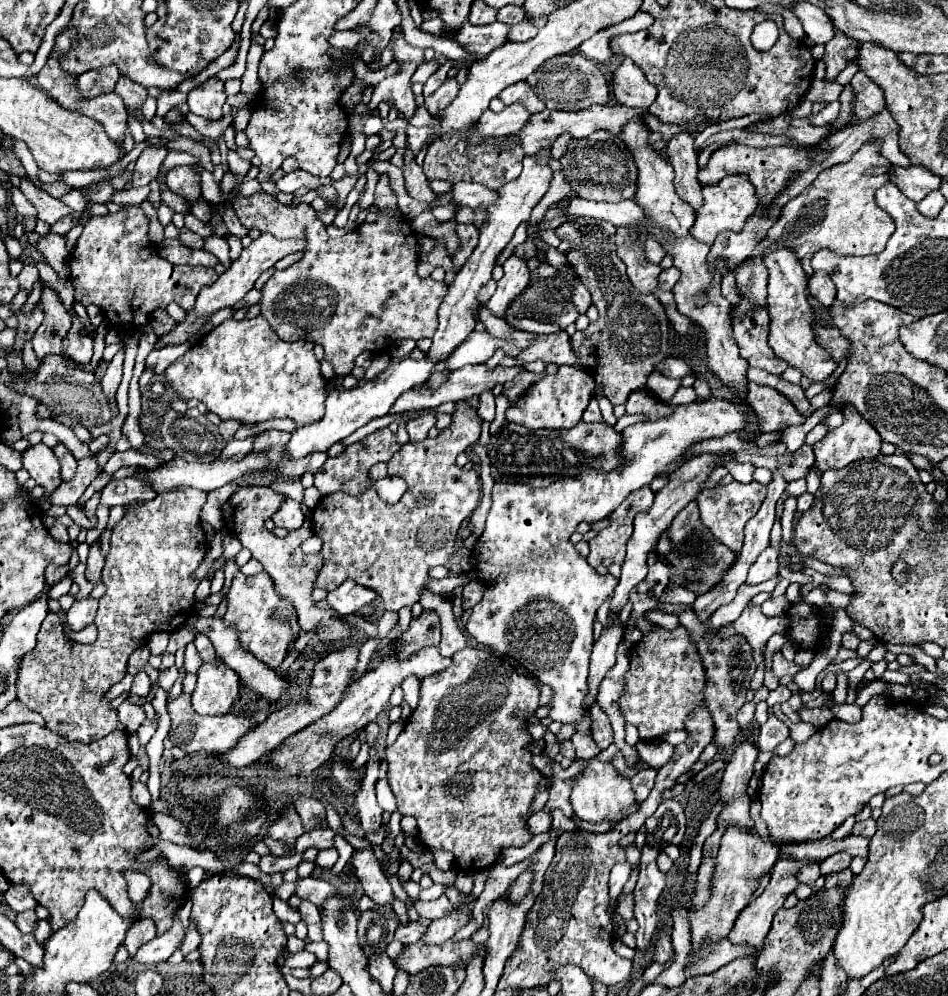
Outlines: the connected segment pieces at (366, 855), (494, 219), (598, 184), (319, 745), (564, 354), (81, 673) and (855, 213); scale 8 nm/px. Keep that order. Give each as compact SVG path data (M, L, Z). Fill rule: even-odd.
M356 850L352 854L352 864L356 868L356 876L364 888L364 892L376 902L376 904L392 904L394 892L390 882L386 880L376 856L372 850Z
M526 156L522 174L514 182L508 182L502 188L498 188L500 190L500 202L496 206L488 208L490 222L488 222L488 226L484 226L480 230L480 242L478 242L476 250L466 260L466 264L460 268L460 272L456 274L456 280L448 288L448 294L446 294L446 298L444 298L440 310L438 310L440 324L438 324L438 328L434 332L432 348L426 354L428 360L448 360L448 356L474 332L476 308L480 304L480 300L478 300L480 288L492 278L492 270L496 266L496 258L506 248L506 244L512 240L514 230L522 222L530 220L530 212L540 202L540 198L546 194L550 178L552 178L552 170L548 168L546 160L540 160L536 156Z
M592 132L584 140L570 140L568 150L560 158L562 172L572 192L582 198L602 200L602 202L620 202L632 200L636 194L636 176L638 168L632 156L632 150L624 144L620 136L612 136L612 132Z
M432 646L432 648L422 648L420 652L412 654L408 660L404 662L398 662L396 658L388 658L384 660L376 670L372 672L366 672L360 680L356 680L350 690L348 690L348 696L342 698L342 702L326 716L322 716L320 720L316 720L314 724L310 724L308 728L300 730L298 734L290 736L288 740L284 740L278 750L272 754L272 762L286 770L290 776L308 776L312 774L314 768L318 768L320 764L324 764L332 750L334 750L334 744L348 736L348 734L354 734L356 728L364 728L364 724L368 724L370 720L376 720L376 716L384 710L384 706L388 704L388 698L394 690L394 686L400 686L408 676L416 676L418 680L422 680L424 676L432 676L444 668L450 666L450 658L444 658L438 650L438 646Z
M562 330L558 334L536 334L536 344L530 344L516 360L520 362L534 362L534 360L544 360L544 362L554 362L558 366L568 364L568 366L578 366L580 360L576 360L576 354L572 352L568 344L568 334Z
M186 488L186 490L174 490L174 492L164 492L164 496L156 496L154 500L148 500L148 502L134 502L134 504L128 504L124 506L126 512L122 516L122 520L112 528L112 538L110 538L110 554L106 556L106 562L104 562L104 570L102 570L102 582L106 586L106 594L100 598L100 606L98 606L98 614L96 614L96 626L98 626L98 640L90 646L68 646L66 640L64 640L64 634L62 634L62 628L60 628L60 620L58 620L58 614L48 614L44 618L44 624L40 626L40 632L38 632L38 642L36 642L36 648L32 652L28 652L28 656L24 656L22 664L20 664L20 672L18 672L18 700L22 704L26 704L28 708L32 708L34 712L38 712L44 720L46 720L46 726L62 736L66 736L68 740L78 740L78 742L92 742L92 740L100 740L102 736L106 736L108 732L112 730L122 730L124 726L116 720L116 712L108 708L108 704L102 704L100 698L104 692L108 692L108 688L116 682L120 682L124 676L126 676L126 662L128 662L128 656L140 648L146 640L146 636L150 636L152 632L174 632L178 630L180 626L186 624L186 620L192 616L194 608L196 608L196 600L194 600L194 590L196 590L196 582L190 578L190 574L200 566L200 562L204 560L204 554L208 550L208 540L206 540L206 534L202 532L200 528L200 510L206 502L206 492L200 492L200 490L194 490L194 488Z
M868 140L848 162L820 172L818 178L804 192L800 192L800 196L796 196L796 200L790 200L782 208L778 222L768 230L768 236L756 246L752 256L764 256L764 252L772 246L794 248L800 260L820 248L830 248L840 256L882 252L894 232L894 220L876 204L874 198L876 188L890 182L890 176L866 174L868 168L876 166L890 168L892 164L880 154L880 140Z

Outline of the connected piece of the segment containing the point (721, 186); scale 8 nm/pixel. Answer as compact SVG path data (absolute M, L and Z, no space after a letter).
M728 174L718 184L706 184L706 186L702 186L702 194L704 194L704 204L696 212L696 222L694 222L690 234L708 246L724 230L742 232L744 224L748 222L748 216L752 216L752 212L758 208L754 188L748 180L748 176L744 176L744 174Z

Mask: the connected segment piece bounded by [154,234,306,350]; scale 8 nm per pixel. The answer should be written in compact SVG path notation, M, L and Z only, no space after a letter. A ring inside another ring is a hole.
M262 234L262 236L260 236L258 240L254 240L248 248L242 250L240 258L234 260L232 266L230 266L212 286L204 286L204 288L200 290L200 296L196 298L194 308L188 310L188 312L186 312L186 318L184 318L182 322L176 322L176 326L174 326L168 334L160 336L158 342L154 344L154 348L158 350L158 348L170 346L170 344L186 344L186 342L190 342L194 336L200 338L200 336L204 334L204 332L202 332L204 326L208 326L208 322L210 322L210 318L212 318L214 312L218 312L218 310L224 308L224 306L234 306L234 304L238 304L238 302L254 288L254 282L258 280L258 276L260 276L262 272L266 272L268 268L272 268L280 258L284 258L284 256L288 256L288 254L292 254L292 252L302 250L304 244L306 244L304 238L278 240L278 238L274 238L272 234Z

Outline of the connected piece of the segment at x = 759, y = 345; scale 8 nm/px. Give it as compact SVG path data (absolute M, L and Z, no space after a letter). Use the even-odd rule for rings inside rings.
M742 292L740 296L740 308L732 306L732 330L736 344L740 348L740 356L748 360L754 368L764 368L776 376L780 376L788 364L780 360L774 350L768 346L768 310L764 306L754 306Z

